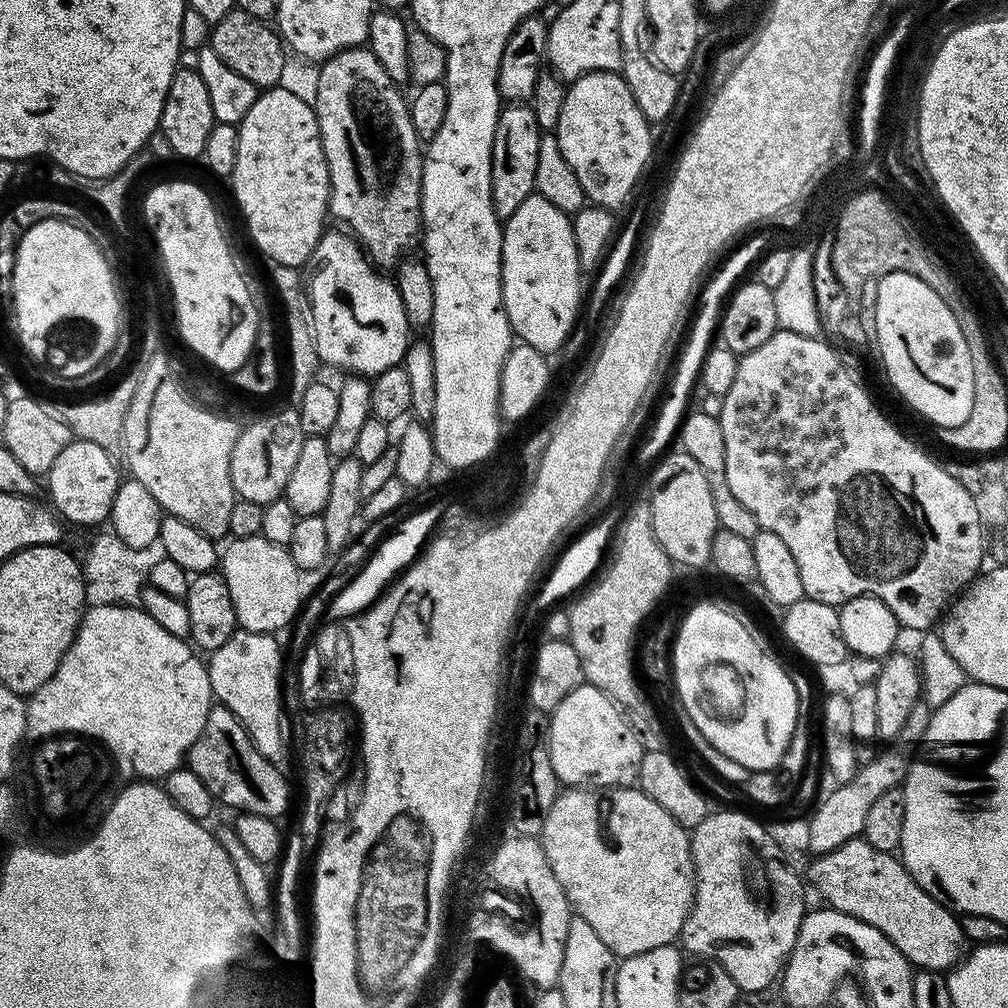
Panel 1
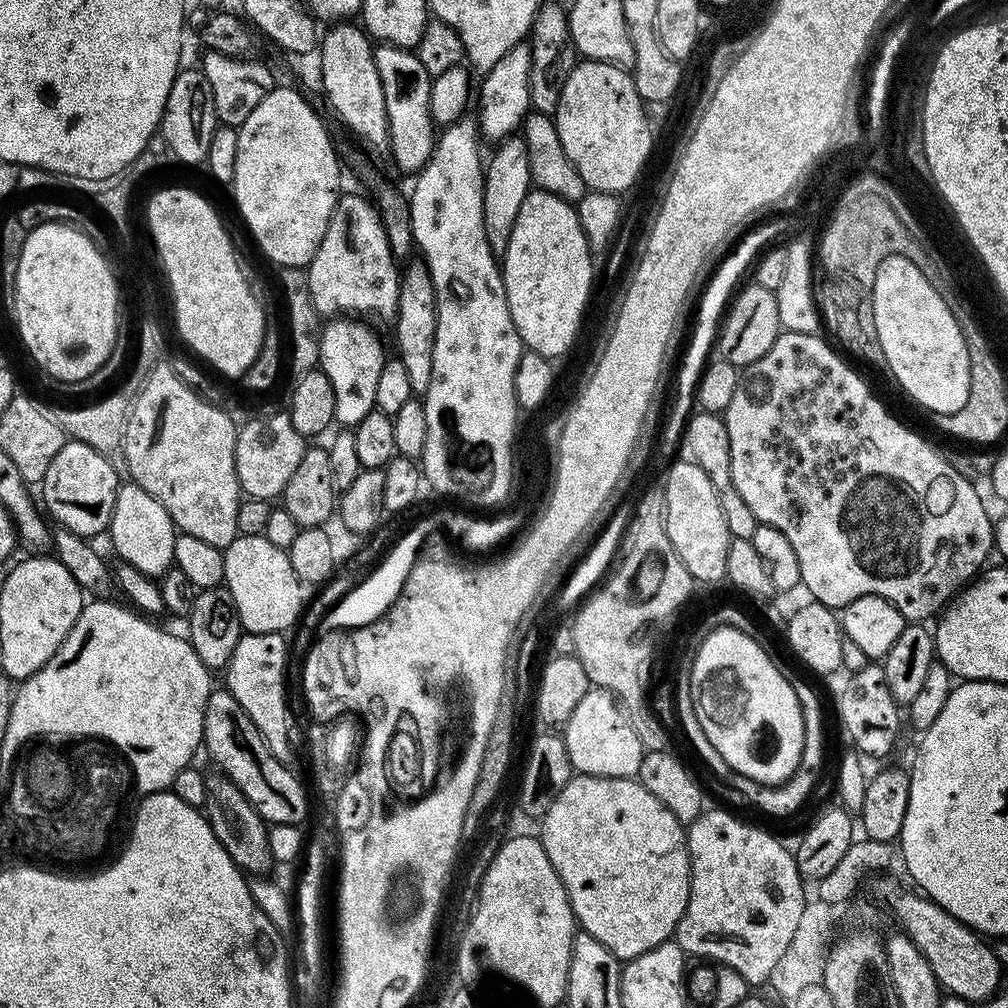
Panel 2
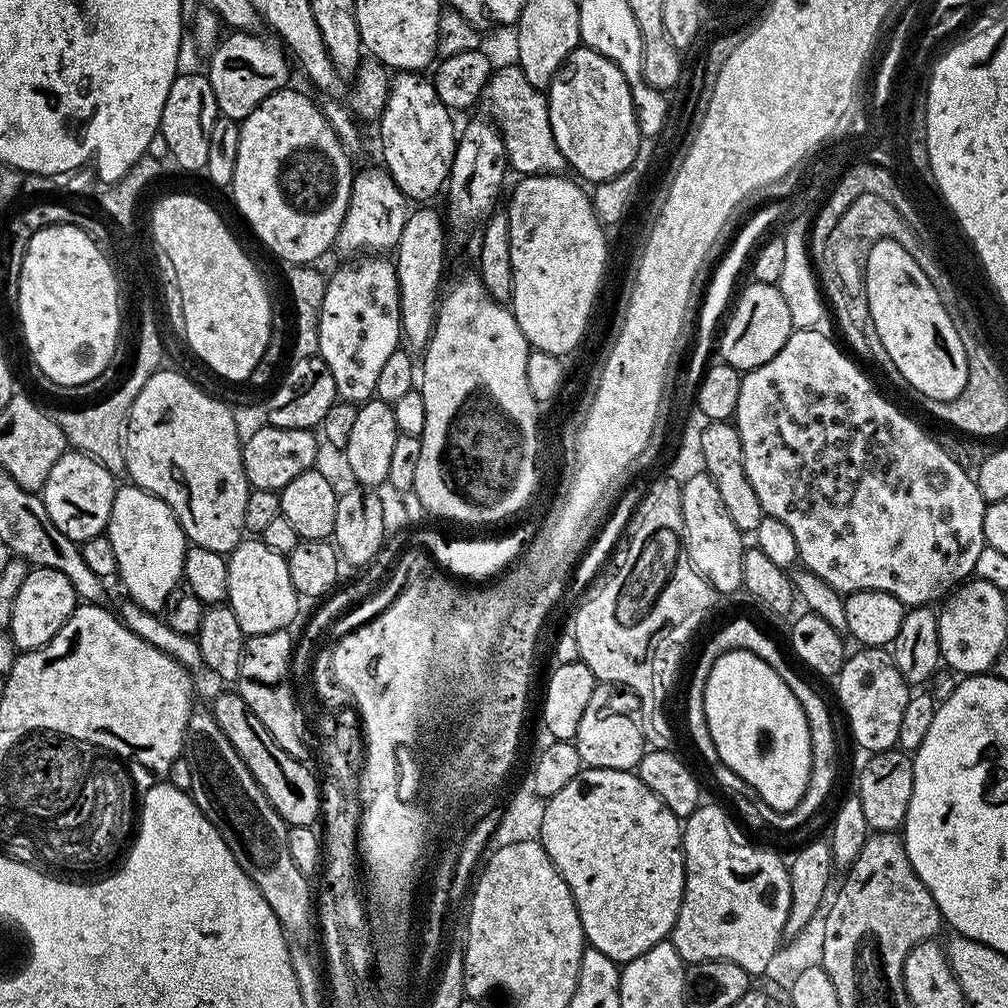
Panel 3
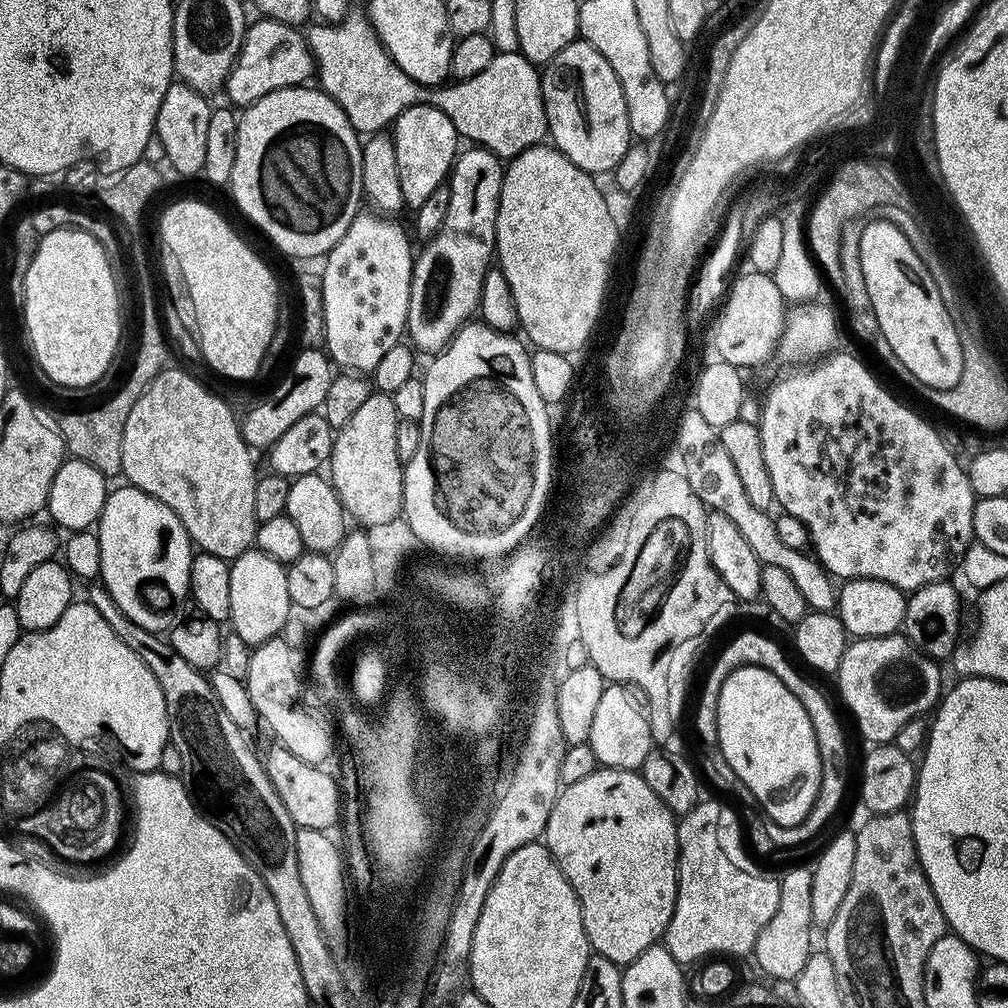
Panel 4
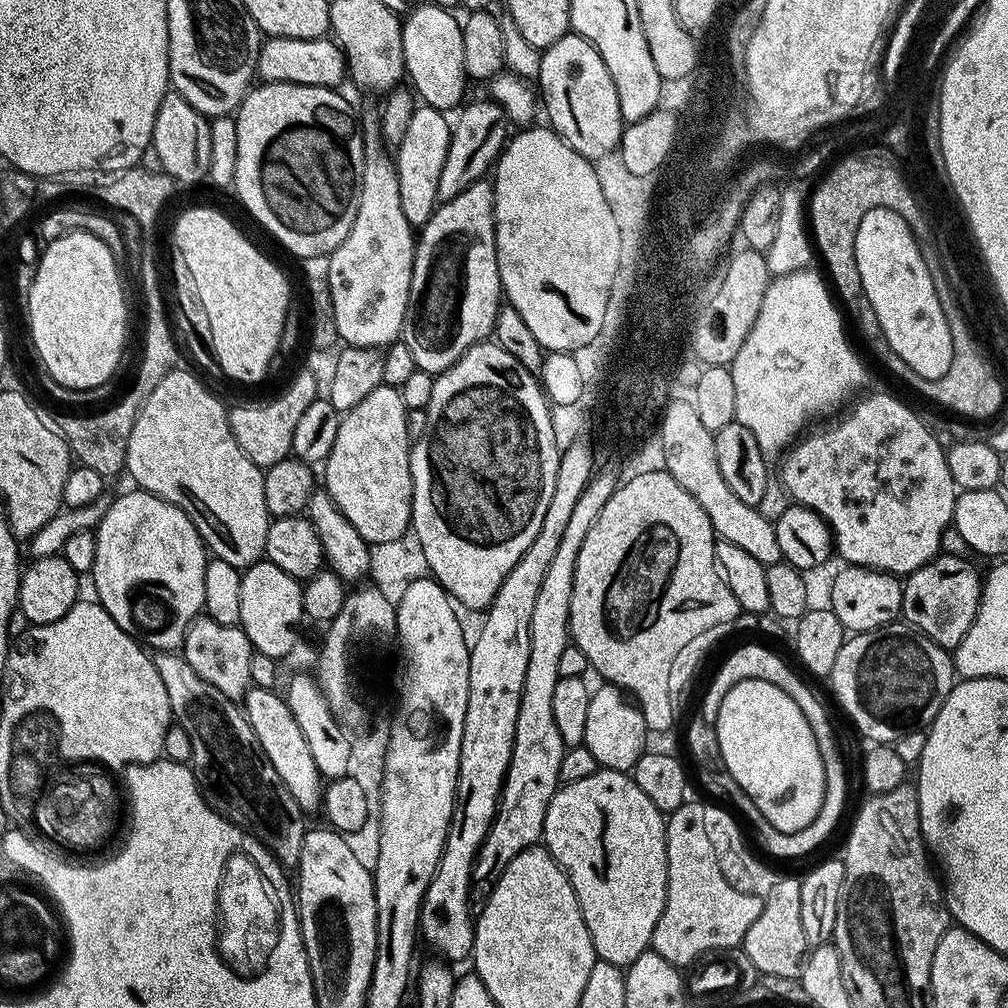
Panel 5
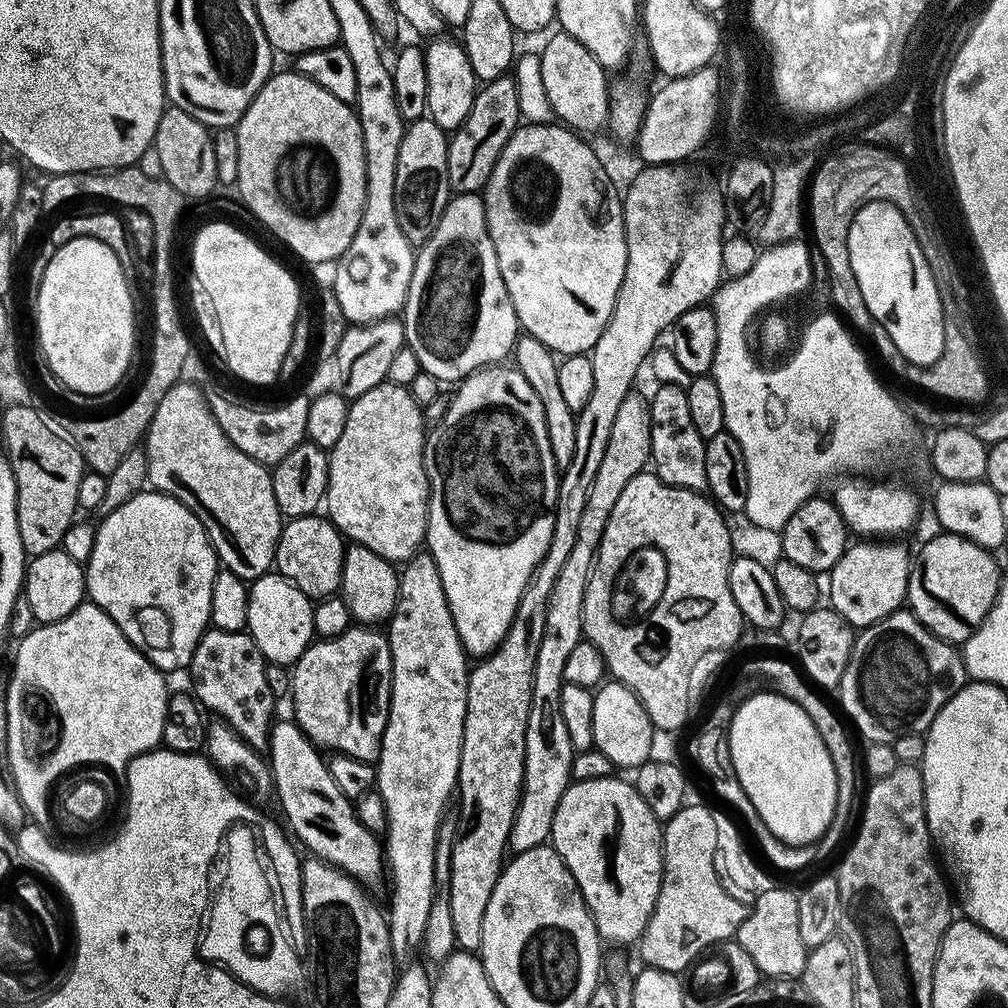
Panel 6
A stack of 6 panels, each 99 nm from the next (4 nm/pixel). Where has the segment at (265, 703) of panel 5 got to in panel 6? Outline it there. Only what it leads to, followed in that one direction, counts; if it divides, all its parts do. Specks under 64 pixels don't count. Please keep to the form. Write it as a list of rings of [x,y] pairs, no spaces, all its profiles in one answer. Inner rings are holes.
[[[277,719],[269,736],[268,761],[272,771],[273,789],[277,801],[280,800],[289,831],[311,851],[313,857],[324,860],[328,864],[341,868],[348,876],[354,877],[364,887],[371,888],[383,883],[386,862],[383,858],[383,845],[379,837],[362,826],[356,817],[355,805],[351,799],[340,791],[333,775],[330,774],[328,763],[312,740],[295,724],[293,719]]]

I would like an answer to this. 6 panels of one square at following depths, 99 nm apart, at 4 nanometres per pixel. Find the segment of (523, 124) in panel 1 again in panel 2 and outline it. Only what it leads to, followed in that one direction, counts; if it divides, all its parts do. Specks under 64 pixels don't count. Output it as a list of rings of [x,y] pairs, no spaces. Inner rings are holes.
[[[512,134],[495,145],[492,157],[487,157],[484,174],[484,193],[482,194],[482,226],[486,230],[488,250],[493,257],[503,257],[510,242],[510,230],[514,230],[514,218],[518,218],[518,209],[528,196],[534,181],[525,141],[519,135]]]

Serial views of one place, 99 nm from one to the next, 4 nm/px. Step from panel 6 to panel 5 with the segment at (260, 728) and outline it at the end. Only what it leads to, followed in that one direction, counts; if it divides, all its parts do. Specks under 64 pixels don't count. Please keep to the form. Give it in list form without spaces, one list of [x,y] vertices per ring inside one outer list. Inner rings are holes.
[[[201,614],[192,621],[186,630],[182,655],[184,660],[194,669],[198,678],[206,678],[214,690],[222,690],[226,698],[237,702],[243,701],[249,689],[253,687],[251,678],[251,658],[254,653],[250,638],[239,626],[222,626],[222,622],[214,622],[206,614]]]

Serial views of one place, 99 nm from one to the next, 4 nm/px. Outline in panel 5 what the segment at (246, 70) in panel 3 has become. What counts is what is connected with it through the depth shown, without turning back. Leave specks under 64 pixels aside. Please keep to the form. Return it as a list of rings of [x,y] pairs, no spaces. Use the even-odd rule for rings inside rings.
[[[273,36],[261,43],[256,75],[269,84],[305,84],[336,90],[349,73],[347,58],[335,39],[328,36],[319,36],[313,40]]]

